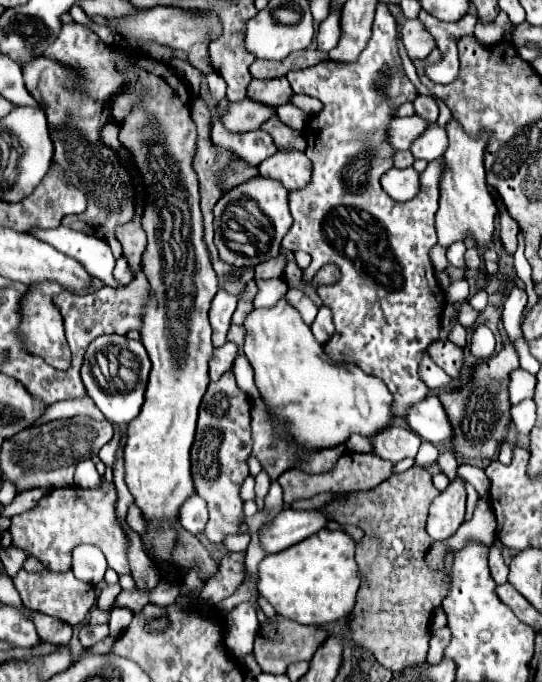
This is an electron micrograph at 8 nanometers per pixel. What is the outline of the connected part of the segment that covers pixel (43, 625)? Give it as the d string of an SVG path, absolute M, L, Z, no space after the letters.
M27 612L33 622L35 622L35 628L37 628L37 634L43 642L49 642L49 644L69 644L71 640L71 634L73 634L73 628L59 620L59 618L53 618L53 616L47 616L47 614L41 614L41 612Z

